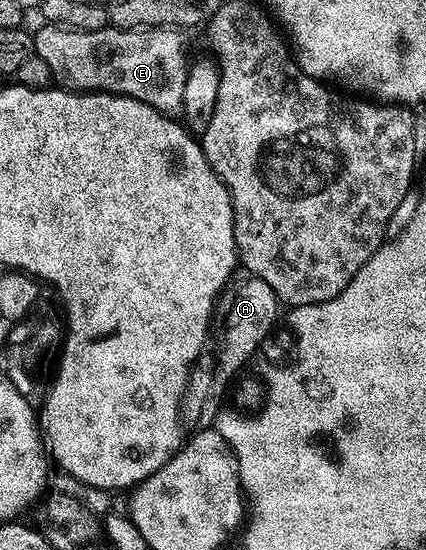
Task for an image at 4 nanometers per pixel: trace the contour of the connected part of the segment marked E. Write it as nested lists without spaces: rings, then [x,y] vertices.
[[[40,25],[34,31],[34,55],[46,61],[61,88],[81,93],[125,95],[142,101],[164,115],[179,116],[190,54],[179,30],[146,27],[127,31],[106,26],[97,31],[69,31],[66,27]]]

